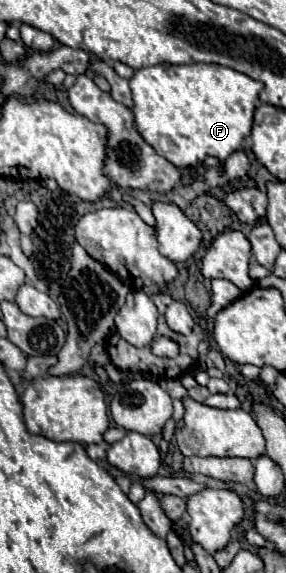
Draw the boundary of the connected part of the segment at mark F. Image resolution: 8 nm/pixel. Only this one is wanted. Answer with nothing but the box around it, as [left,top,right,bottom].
[129,64,263,166]

